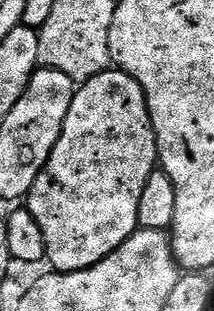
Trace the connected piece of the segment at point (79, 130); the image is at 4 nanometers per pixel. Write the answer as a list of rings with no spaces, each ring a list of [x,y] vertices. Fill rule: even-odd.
[[[119,70],[83,81],[77,87],[74,102],[70,102],[62,134],[26,197],[28,212],[34,214],[34,222],[42,229],[42,238],[46,238],[47,263],[52,263],[57,272],[77,272],[102,262],[102,258],[118,250],[126,238],[136,233],[138,201],[146,187],[146,178],[157,168],[156,135],[142,86],[130,74]]]

